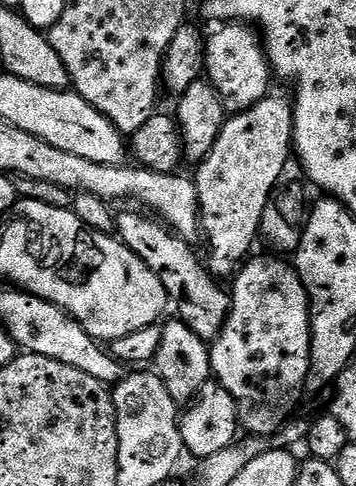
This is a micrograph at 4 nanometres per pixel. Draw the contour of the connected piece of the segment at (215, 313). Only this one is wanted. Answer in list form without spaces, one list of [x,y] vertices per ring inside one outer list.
[[[127,210],[117,218],[117,237],[120,242],[124,242],[137,257],[145,260],[145,264],[149,268],[153,268],[153,272],[157,272],[157,280],[161,280],[161,284],[165,284],[165,292],[169,299],[170,305],[175,306],[178,321],[184,322],[189,328],[193,328],[193,332],[197,332],[197,336],[201,336],[204,342],[211,344],[222,332],[223,326],[226,324],[227,315],[231,310],[231,295],[225,289],[222,290],[220,283],[216,281],[206,265],[195,255],[195,250],[190,241],[186,238],[179,237],[174,230],[168,228],[158,217],[152,216],[147,212],[139,212],[143,214],[134,214],[133,211]]]

